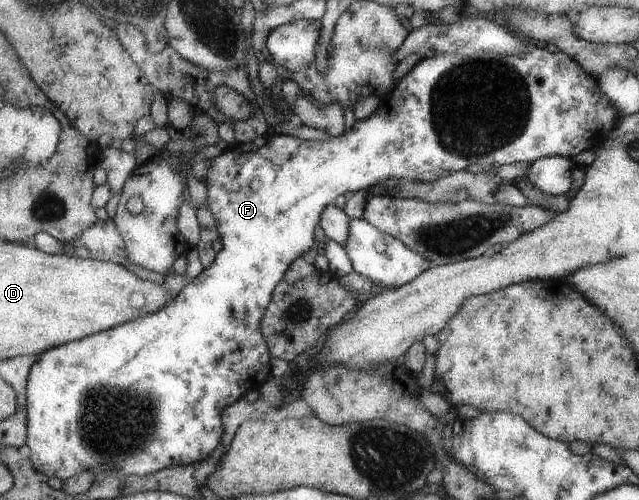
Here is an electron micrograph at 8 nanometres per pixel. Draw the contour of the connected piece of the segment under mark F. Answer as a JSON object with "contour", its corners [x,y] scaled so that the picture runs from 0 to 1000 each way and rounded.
{"contour":[[[839,92],[837,98],[808,110],[781,110],[767,104],[765,108],[740,108],[731,116],[720,108],[693,106],[657,118],[631,156],[621,162],[610,202],[596,202],[581,232],[557,240],[549,256],[507,282],[479,282],[457,270],[452,262],[423,262],[393,284],[368,286],[349,308],[329,320],[327,344],[318,360],[318,368],[326,380],[322,394],[327,404],[326,414],[332,416],[333,432],[341,444],[344,480],[349,490],[338,508],[336,524],[330,534],[319,536],[311,552],[290,570],[274,600],[252,614],[249,622],[174,652],[163,662],[136,670],[131,678],[83,694],[64,708],[63,718],[50,732],[42,774],[45,830],[42,910],[55,926],[58,940],[69,944],[78,956],[89,952],[100,962],[121,946],[152,942],[160,936],[186,940],[196,950],[227,952],[258,934],[294,930],[324,918],[344,892],[344,880],[349,876],[351,816],[362,812],[396,778],[408,782],[412,768],[426,748],[426,710],[407,654],[413,624],[418,620],[419,608],[426,604],[427,582],[444,556],[446,542],[455,524],[490,492],[495,480],[490,464],[501,446],[501,432],[509,424],[512,412],[521,408],[527,392],[538,390],[543,382],[574,382],[584,370],[606,358],[674,364],[729,340],[736,328],[743,328],[743,324],[756,324],[762,336],[767,336],[801,324],[834,324],[847,314],[865,310],[897,316],[914,300],[934,296],[964,252],[973,254],[975,246],[970,236],[964,210],[945,186],[933,154],[915,144],[915,138],[909,136],[909,130],[895,112],[881,102],[859,104],[853,92]]]}

